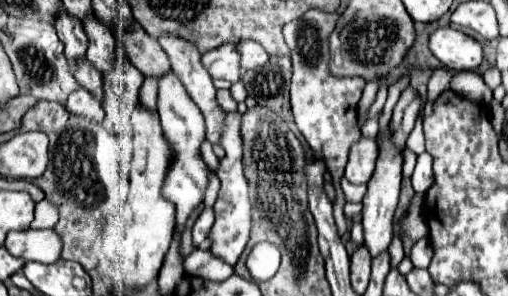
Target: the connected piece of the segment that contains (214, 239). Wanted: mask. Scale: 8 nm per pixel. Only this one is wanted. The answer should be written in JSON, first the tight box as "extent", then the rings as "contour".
{"extent":[209,112,251,266],"contour":[[[225,112],[225,120],[223,120],[223,130],[221,130],[221,138],[219,144],[225,150],[225,158],[219,160],[219,168],[217,168],[217,176],[221,180],[221,188],[219,188],[219,196],[215,202],[215,224],[211,226],[209,232],[209,240],[211,240],[211,248],[209,252],[213,256],[217,256],[219,260],[227,262],[229,266],[235,266],[235,262],[239,260],[247,240],[249,240],[249,228],[251,228],[251,204],[249,204],[249,184],[243,176],[243,164],[241,164],[241,134],[239,134],[239,122],[241,122],[241,114],[239,112]]]}

